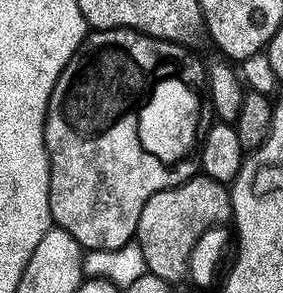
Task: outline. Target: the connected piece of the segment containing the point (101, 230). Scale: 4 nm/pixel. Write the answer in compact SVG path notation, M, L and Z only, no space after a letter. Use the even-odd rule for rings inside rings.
M115 27L114 29L92 29L85 34L79 47L70 57L70 61L62 69L58 81L48 98L48 108L44 118L43 132L44 144L48 150L48 168L50 169L50 213L55 226L70 232L81 248L88 251L101 251L102 249L122 249L122 245L133 242L138 229L138 217L142 213L142 205L154 197L154 193L165 191L167 187L176 187L193 178L200 171L200 144L202 142L202 126L200 122L206 115L206 103L188 83L175 79L172 75L200 75L206 71L205 64L200 64L196 55L188 52L187 46L172 43L169 39L155 39L143 35L141 31L131 31L129 27ZM136 87L152 87L145 103L136 103Z

